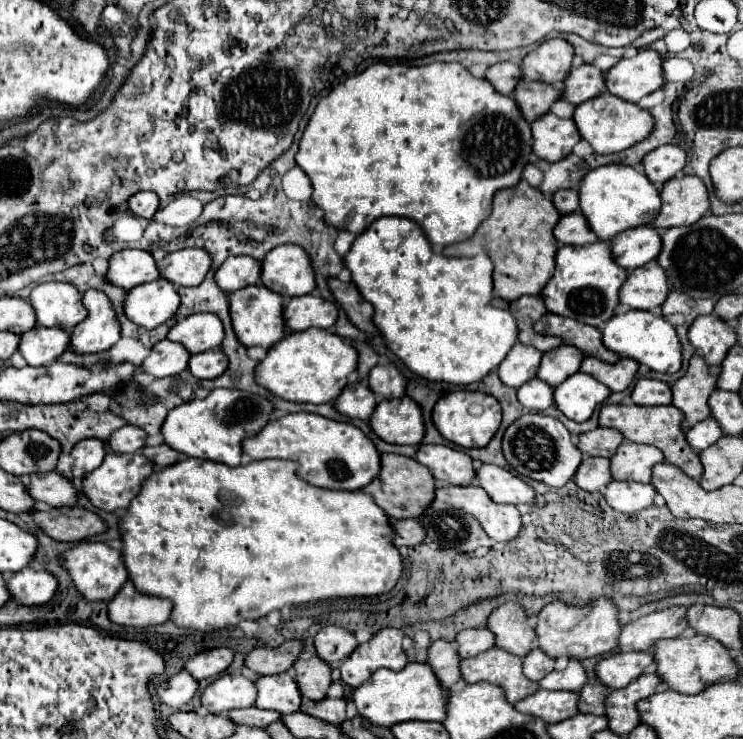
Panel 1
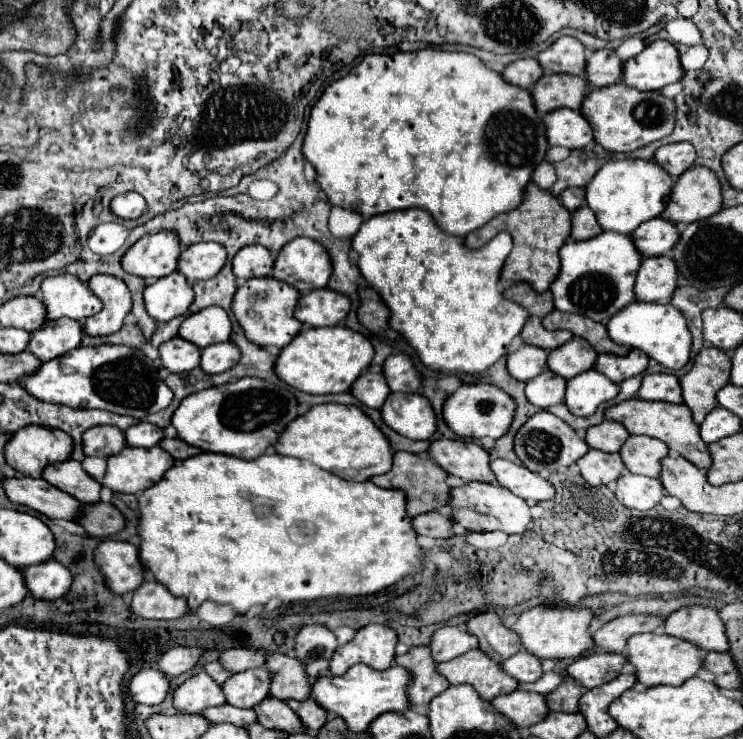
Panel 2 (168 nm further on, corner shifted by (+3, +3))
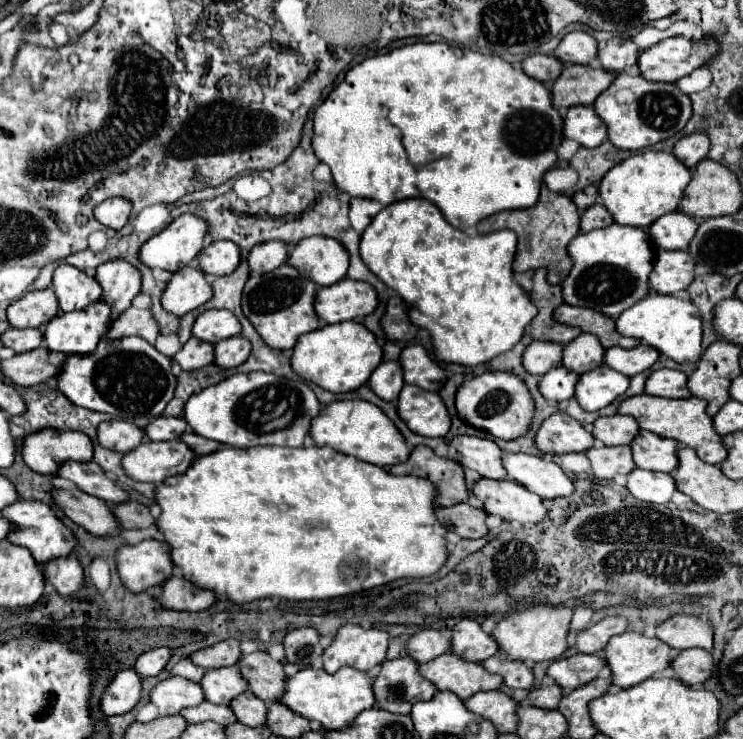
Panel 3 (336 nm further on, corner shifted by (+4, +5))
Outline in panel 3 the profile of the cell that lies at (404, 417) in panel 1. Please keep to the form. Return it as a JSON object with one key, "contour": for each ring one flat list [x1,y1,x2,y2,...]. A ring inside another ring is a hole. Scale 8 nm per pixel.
{"contour":[[405,384,397,404,399,416,421,436,445,436,451,428,447,406,437,392,427,392,419,386]]}

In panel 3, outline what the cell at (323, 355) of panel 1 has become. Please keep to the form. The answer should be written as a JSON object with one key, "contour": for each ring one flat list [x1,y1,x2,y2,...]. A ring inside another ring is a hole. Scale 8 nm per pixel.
{"contour":[[349,320,339,324,327,324,315,332,303,334,293,348,293,370,307,382,315,382,329,392,351,392,367,384,373,370,381,364,383,350,377,344,373,332,369,332,361,322]]}

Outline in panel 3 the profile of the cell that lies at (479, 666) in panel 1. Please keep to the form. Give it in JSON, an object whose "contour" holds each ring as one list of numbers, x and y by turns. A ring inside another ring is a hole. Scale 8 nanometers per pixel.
{"contour":[[451,652,419,664,419,674,433,682,439,692,449,690,461,700,481,690,497,690,503,684,497,674,489,674,481,664,461,662,461,658]]}

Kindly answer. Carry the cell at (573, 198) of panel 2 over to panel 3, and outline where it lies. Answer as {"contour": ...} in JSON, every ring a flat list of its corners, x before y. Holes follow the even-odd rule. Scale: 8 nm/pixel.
{"contour":[[593,184,593,186,587,186,587,188,579,190,579,192,575,192,573,194,573,202,583,212,583,210,587,210,589,206,593,206,597,202,597,196,599,196,599,188]]}

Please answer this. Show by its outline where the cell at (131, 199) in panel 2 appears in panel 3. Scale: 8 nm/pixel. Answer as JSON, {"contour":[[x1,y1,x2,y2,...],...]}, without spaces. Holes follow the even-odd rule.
{"contour":[[109,198,105,202,101,202,95,210,93,210,95,218,111,230,121,230,127,222,129,222,129,214,131,214,131,202,125,198]]}

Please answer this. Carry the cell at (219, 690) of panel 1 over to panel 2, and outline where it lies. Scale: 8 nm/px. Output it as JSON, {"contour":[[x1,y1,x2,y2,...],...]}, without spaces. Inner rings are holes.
{"contour":[[206,672,188,678,182,686,174,690,174,706,190,714,200,714,210,706,222,706,222,704,224,704,222,686]]}

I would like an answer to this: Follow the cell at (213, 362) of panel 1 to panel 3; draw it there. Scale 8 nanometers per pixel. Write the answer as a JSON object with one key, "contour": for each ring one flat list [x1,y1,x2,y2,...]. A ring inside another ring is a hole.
{"contour":[[241,334,215,344,215,364,221,368,241,366,249,358,249,354,251,354,251,342]]}

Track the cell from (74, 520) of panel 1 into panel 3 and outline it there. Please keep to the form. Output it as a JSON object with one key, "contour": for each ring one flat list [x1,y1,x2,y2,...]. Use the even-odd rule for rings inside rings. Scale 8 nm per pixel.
{"contour":[[123,502,123,504,115,504,111,506,115,516,119,518,123,530,129,528,149,528,151,524,155,524,155,518,149,514,149,508,145,504,139,502]]}

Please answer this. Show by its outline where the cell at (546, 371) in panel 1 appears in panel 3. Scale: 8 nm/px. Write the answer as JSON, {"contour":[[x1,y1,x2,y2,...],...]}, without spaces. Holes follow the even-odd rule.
{"contour":[[581,334,573,342,569,342,563,350,563,366,575,370,577,374,585,374,589,368,597,368,603,364,605,348,599,338,593,334]]}

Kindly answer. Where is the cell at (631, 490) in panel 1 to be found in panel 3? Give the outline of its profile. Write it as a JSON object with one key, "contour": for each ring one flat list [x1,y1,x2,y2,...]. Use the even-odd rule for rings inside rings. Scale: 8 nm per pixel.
{"contour":[[635,468,629,474,627,488,635,498,649,502,649,504,667,504,673,492,677,490,671,474,641,470,641,468]]}

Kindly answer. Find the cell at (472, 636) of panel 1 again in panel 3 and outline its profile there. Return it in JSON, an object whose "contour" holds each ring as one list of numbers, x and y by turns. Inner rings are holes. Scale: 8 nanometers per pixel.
{"contour":[[425,628,425,630,415,632,409,638,407,646,405,646,407,654,417,664,423,664,427,660,433,660,433,658,445,654,449,648,451,648,451,640,445,634,441,634,441,632,433,630,433,628]]}

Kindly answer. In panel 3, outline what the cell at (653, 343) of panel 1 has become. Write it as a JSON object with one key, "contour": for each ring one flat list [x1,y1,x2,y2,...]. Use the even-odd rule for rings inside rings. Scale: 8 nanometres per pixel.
{"contour":[[649,294,647,298,639,300,635,306,627,308,617,318,617,330,623,336,631,336,647,342,649,346,657,348,661,354,669,356,675,362,697,362,701,356,703,324,701,324,701,314,691,300]]}

